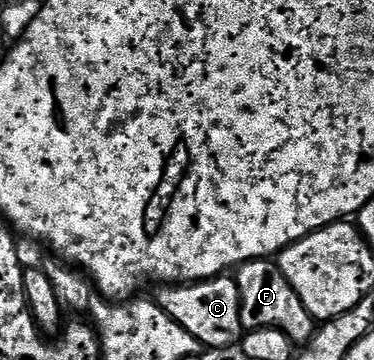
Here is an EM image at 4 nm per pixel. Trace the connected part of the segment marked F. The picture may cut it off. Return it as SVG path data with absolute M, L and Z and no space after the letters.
M257 258L237 267L236 281L242 288L242 324L247 331L277 329L294 344L309 343L316 333L316 319L296 296L292 284L280 272L277 261Z

